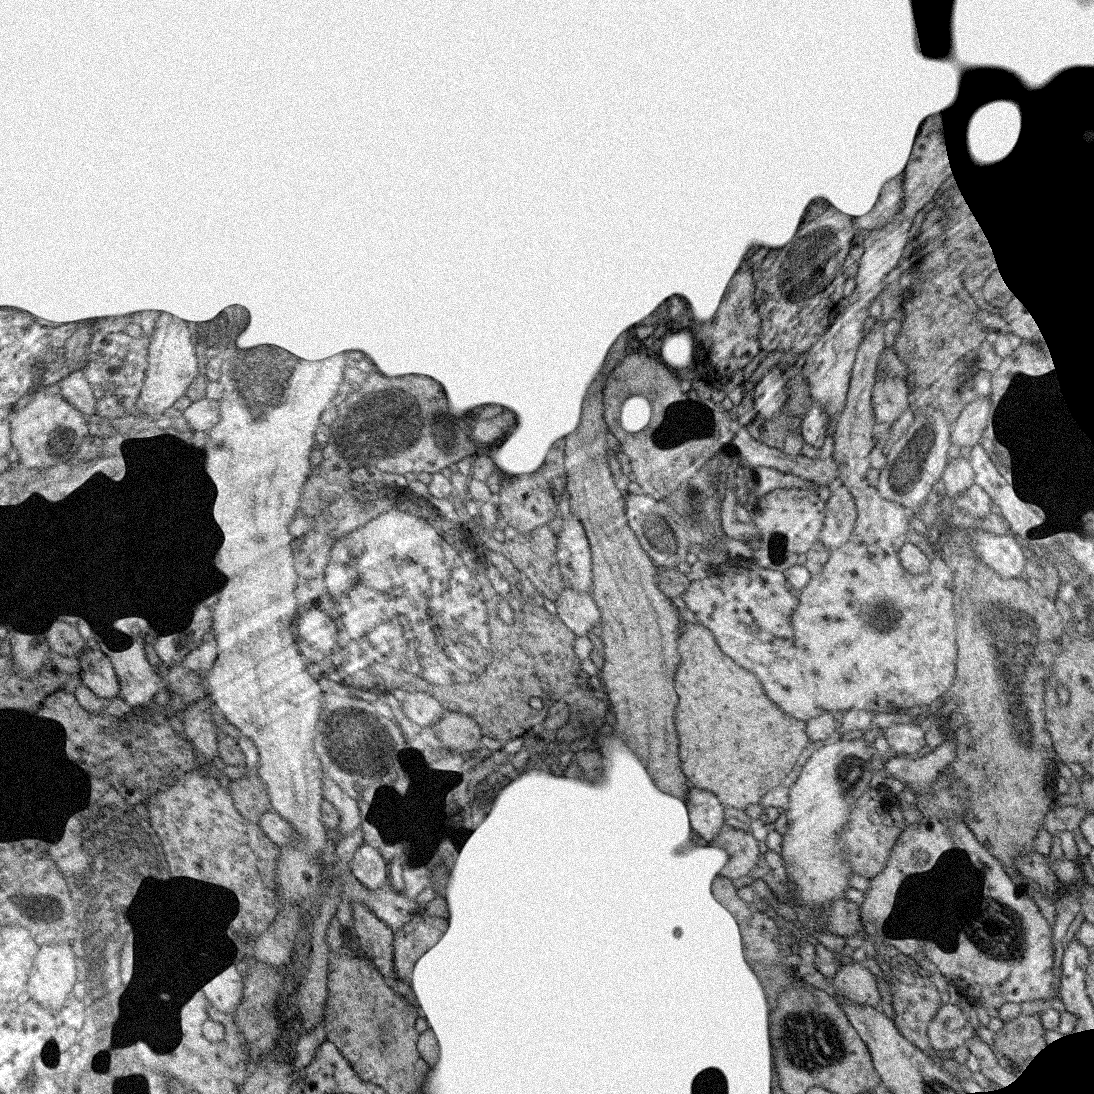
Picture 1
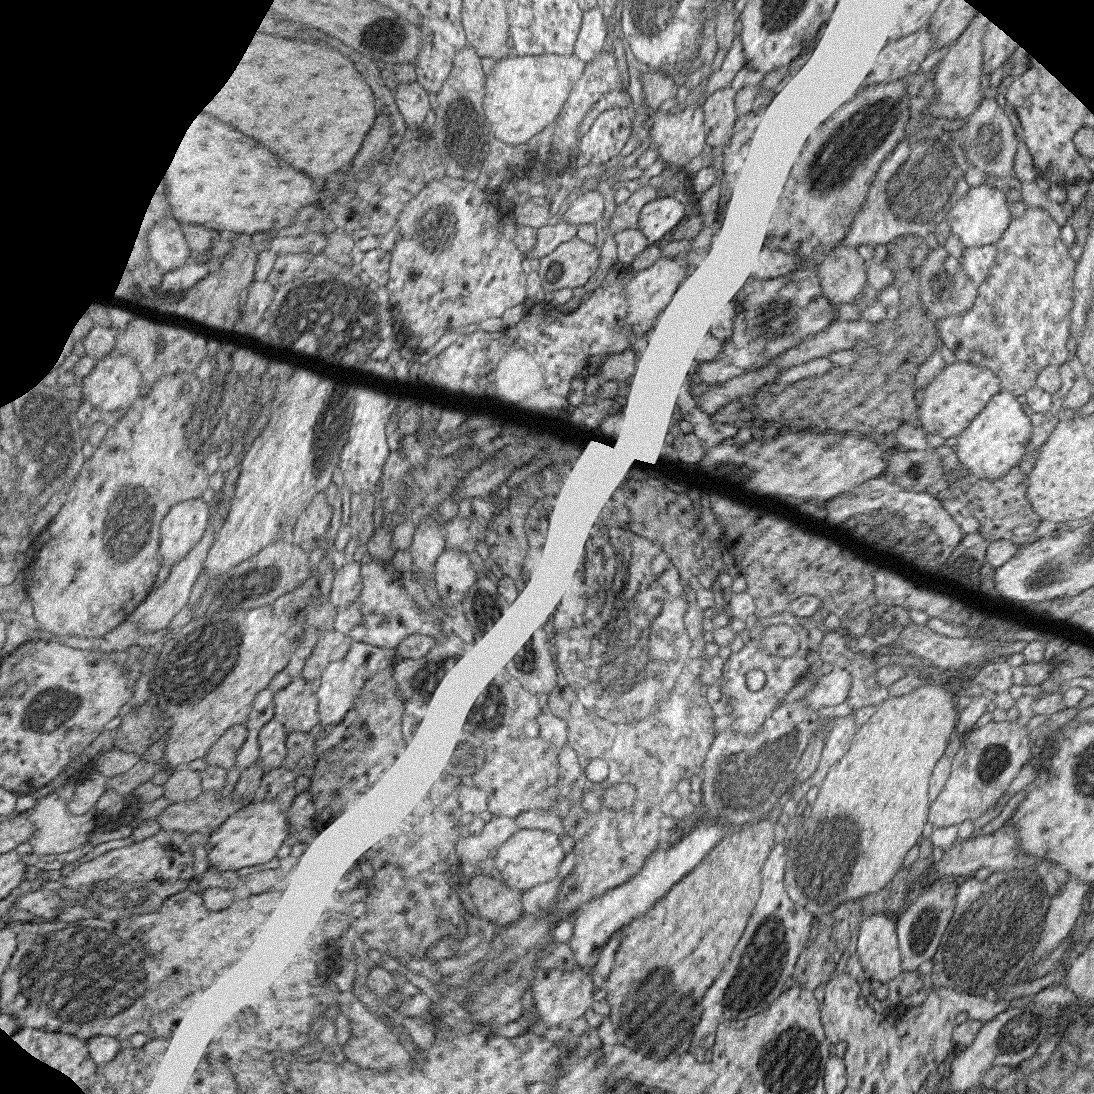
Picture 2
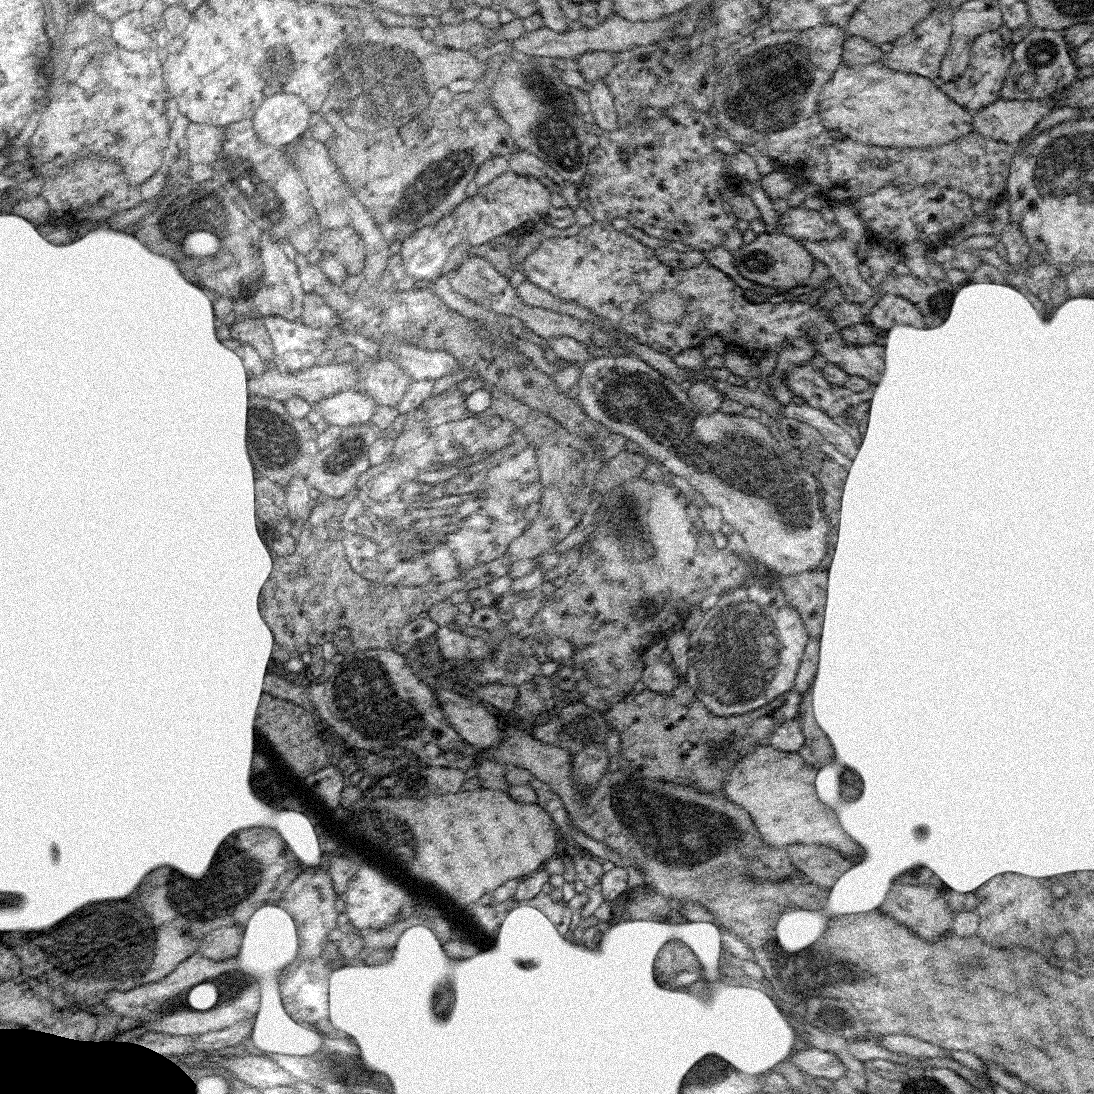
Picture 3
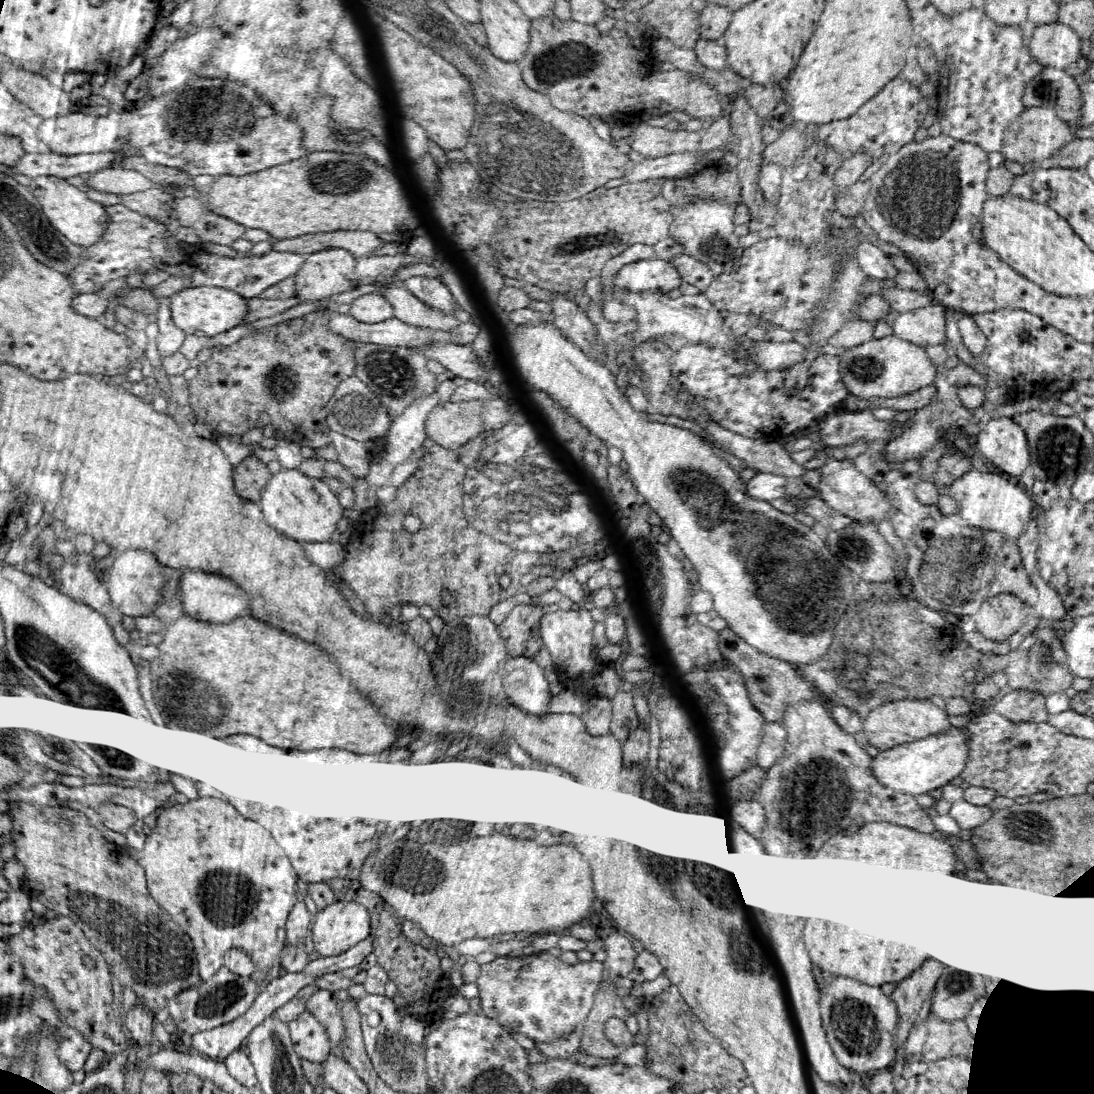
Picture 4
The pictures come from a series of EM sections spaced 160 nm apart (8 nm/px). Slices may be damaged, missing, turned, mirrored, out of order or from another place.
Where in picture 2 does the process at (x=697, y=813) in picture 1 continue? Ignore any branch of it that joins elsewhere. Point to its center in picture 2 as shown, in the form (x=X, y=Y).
(x=601, y=917)

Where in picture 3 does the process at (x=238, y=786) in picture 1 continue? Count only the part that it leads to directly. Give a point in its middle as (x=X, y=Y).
(x=344, y=242)

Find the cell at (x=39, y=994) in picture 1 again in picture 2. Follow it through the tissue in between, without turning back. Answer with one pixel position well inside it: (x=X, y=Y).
(x=116, y=381)

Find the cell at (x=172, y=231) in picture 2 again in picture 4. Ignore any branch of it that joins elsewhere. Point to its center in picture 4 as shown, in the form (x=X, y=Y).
(x=714, y=21)

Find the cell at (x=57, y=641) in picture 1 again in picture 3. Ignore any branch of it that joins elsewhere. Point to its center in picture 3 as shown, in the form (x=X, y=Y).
(x=522, y=162)

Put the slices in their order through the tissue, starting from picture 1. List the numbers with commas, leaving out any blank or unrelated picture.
1, 4, 3, 2

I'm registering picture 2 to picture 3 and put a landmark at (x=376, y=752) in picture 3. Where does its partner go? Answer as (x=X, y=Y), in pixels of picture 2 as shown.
(x=783, y=799)

